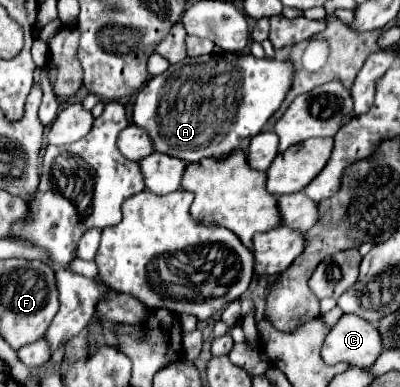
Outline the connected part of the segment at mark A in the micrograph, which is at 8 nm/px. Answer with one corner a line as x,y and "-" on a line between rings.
211,53
187,57
171,65
165,73
151,77
149,83
139,91
133,109
133,123
149,131
155,151
159,153
179,157
187,163
201,161
205,157
225,157
235,149
247,149
249,139
255,137
265,127
267,119
281,107
293,79
295,65
289,59
257,59
251,53

